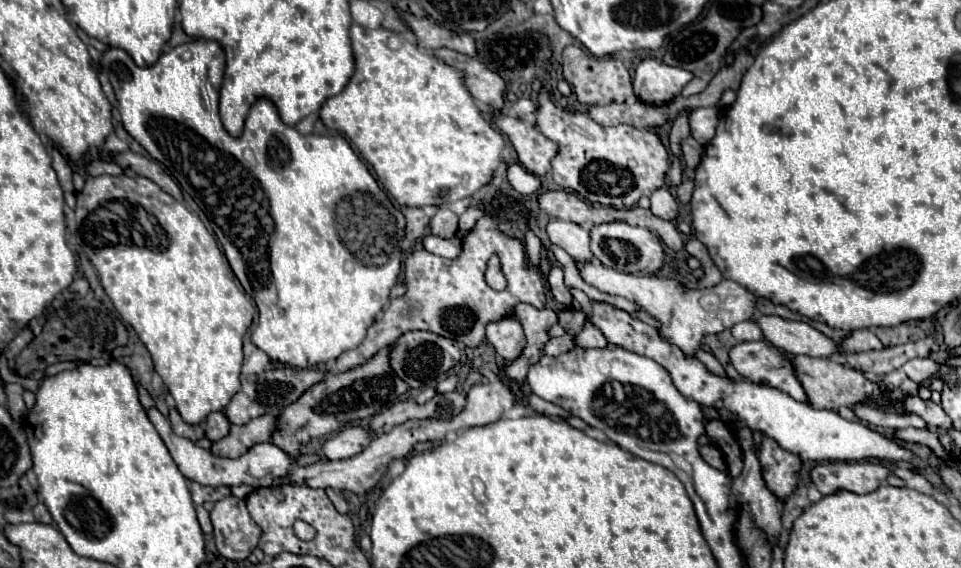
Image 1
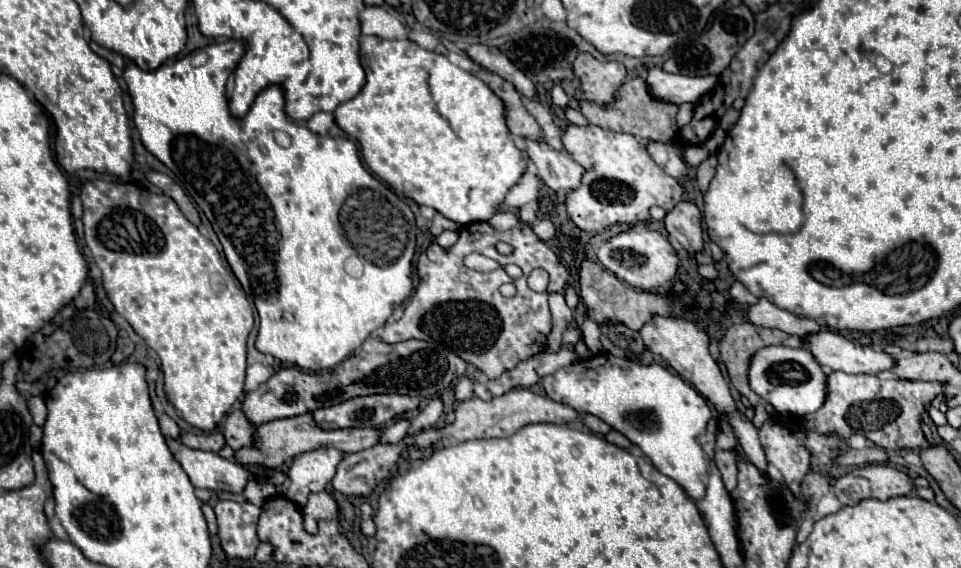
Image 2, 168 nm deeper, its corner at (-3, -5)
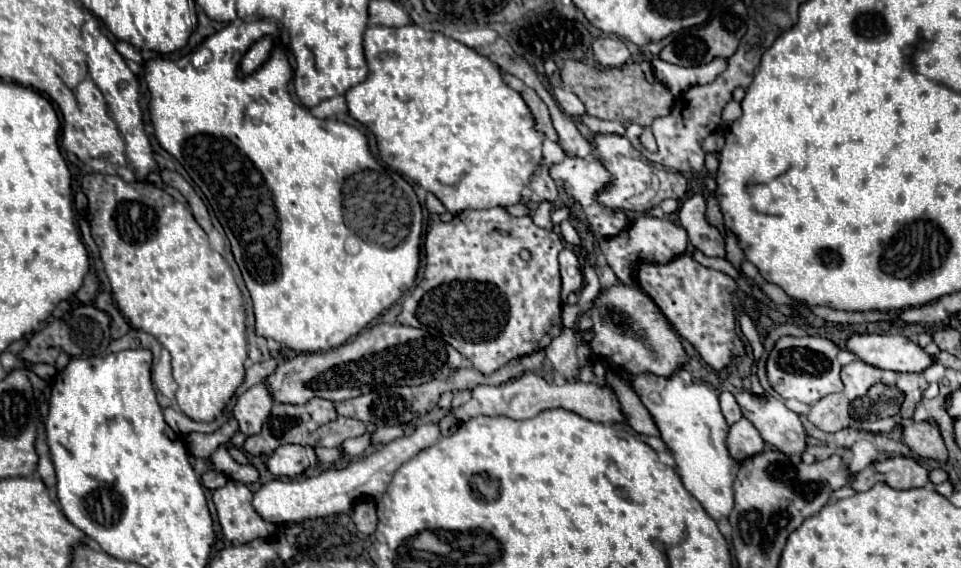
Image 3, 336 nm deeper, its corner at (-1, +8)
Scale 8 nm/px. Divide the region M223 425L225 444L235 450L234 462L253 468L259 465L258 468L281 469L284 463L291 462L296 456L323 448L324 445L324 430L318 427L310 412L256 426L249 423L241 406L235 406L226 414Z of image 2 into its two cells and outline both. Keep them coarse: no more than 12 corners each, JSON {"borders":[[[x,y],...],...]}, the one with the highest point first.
{"borders":[[[241,406],[223,420],[225,444],[234,450],[253,444],[256,425]],[[310,412],[256,426],[235,463],[281,469],[323,448]]]}

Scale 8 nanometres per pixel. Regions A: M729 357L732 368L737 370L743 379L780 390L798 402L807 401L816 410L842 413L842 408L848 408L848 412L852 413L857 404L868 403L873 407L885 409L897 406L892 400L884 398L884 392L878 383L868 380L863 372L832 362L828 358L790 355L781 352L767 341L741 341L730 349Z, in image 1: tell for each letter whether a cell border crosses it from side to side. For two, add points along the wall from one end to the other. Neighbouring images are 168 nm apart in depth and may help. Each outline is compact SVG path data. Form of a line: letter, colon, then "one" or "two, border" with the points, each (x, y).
A: two, border (795, 356), (792, 360), (793, 368), (807, 396), (807, 401)

